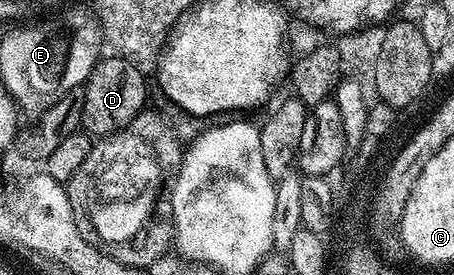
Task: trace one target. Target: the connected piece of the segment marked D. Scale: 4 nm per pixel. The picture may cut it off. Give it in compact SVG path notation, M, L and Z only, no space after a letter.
M109 54L106 57L106 60L105 57L98 59L93 65L89 79L83 85L85 97L81 128L97 138L104 138L112 133L128 129L146 107L146 77L143 73L122 56Z

